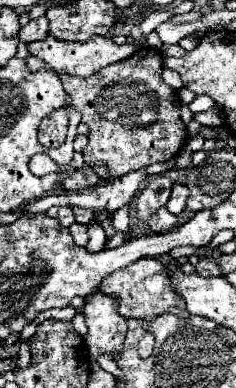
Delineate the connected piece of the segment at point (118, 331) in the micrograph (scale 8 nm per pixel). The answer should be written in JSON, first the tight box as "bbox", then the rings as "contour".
{"bbox":[83,293,127,359],"contour":[[[97,293],[93,295],[87,305],[83,307],[83,313],[87,317],[87,335],[85,335],[85,345],[87,351],[91,355],[91,359],[97,359],[99,355],[119,355],[123,351],[123,341],[125,341],[125,333],[127,333],[127,321],[117,313],[117,303],[113,297]]]}

